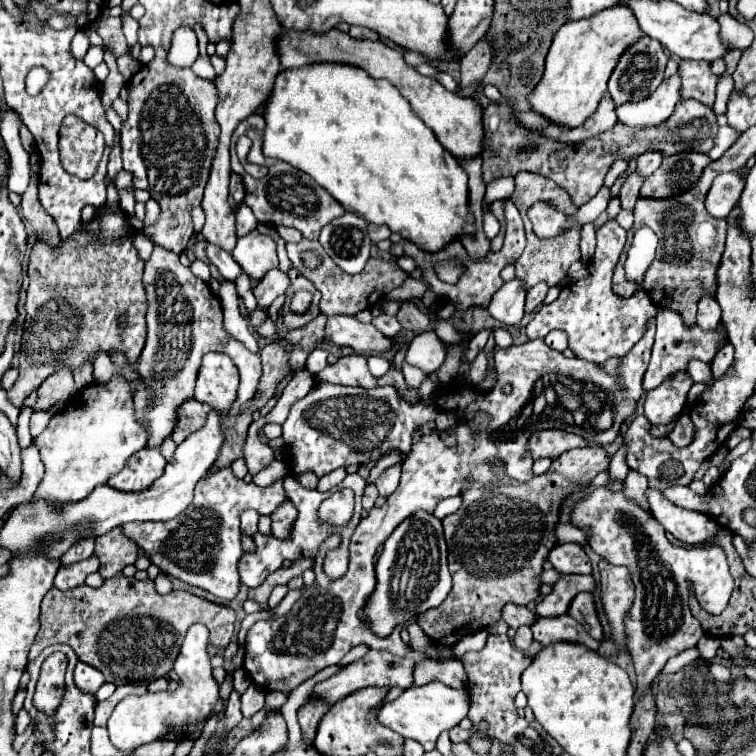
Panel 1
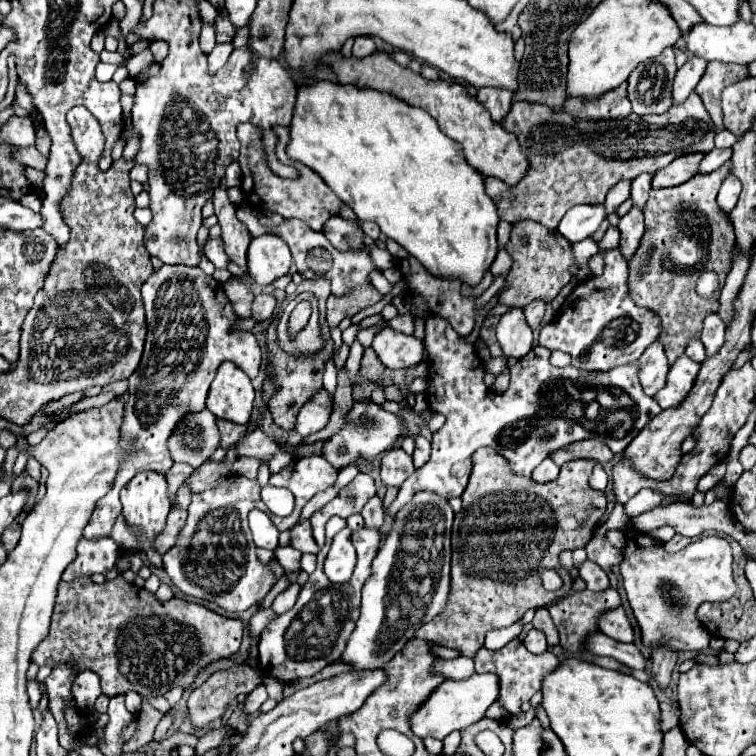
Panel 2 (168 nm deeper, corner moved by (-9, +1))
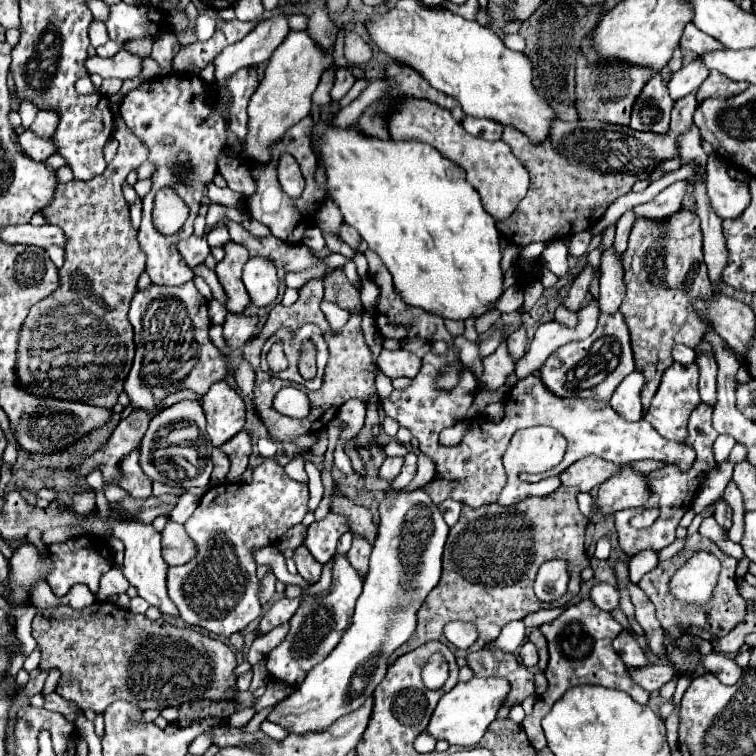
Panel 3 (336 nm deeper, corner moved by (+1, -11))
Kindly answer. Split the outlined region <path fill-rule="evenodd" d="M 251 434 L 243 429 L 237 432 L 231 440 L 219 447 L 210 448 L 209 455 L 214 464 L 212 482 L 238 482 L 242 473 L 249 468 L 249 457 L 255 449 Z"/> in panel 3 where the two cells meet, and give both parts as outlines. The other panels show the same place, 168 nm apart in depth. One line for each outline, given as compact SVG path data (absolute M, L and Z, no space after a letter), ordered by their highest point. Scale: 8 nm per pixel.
M243 429L237 432L231 440L221 444L219 449L224 451L224 455L228 456L231 463L231 468L226 475L226 481L230 483L240 481L242 473L249 468L249 457L255 449L255 443L251 434Z
M219 447L210 448L209 455L214 464L214 470L212 471L212 482L221 483L226 481L226 475L230 471L231 463L228 456L224 455L224 451L221 451Z

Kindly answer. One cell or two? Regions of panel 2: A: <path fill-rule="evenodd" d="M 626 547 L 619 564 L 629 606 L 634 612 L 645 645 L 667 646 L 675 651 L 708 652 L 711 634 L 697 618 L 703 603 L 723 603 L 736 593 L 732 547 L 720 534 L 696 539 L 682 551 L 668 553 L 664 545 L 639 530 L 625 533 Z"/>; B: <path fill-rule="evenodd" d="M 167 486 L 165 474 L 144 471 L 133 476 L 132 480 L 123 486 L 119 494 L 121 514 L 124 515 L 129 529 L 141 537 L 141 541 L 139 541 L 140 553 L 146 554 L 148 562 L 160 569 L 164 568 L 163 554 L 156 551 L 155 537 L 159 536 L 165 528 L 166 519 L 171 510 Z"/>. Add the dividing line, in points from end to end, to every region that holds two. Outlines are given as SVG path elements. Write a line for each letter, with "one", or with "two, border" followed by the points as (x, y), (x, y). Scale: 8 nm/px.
A: one
B: one

